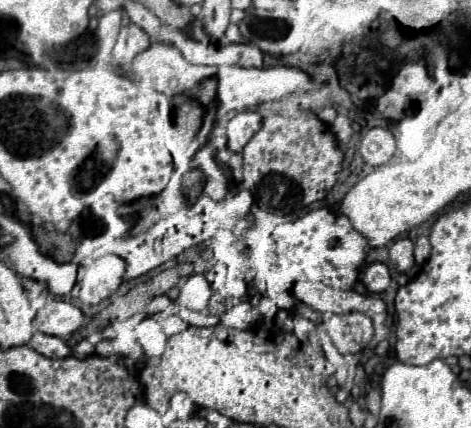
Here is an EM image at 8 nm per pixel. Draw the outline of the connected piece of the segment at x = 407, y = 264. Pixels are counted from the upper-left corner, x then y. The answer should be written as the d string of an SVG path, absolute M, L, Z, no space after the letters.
M399 238L391 244L389 248L389 256L391 256L391 264L395 270L399 272L407 272L413 264L413 250L415 250L415 242L411 238Z

